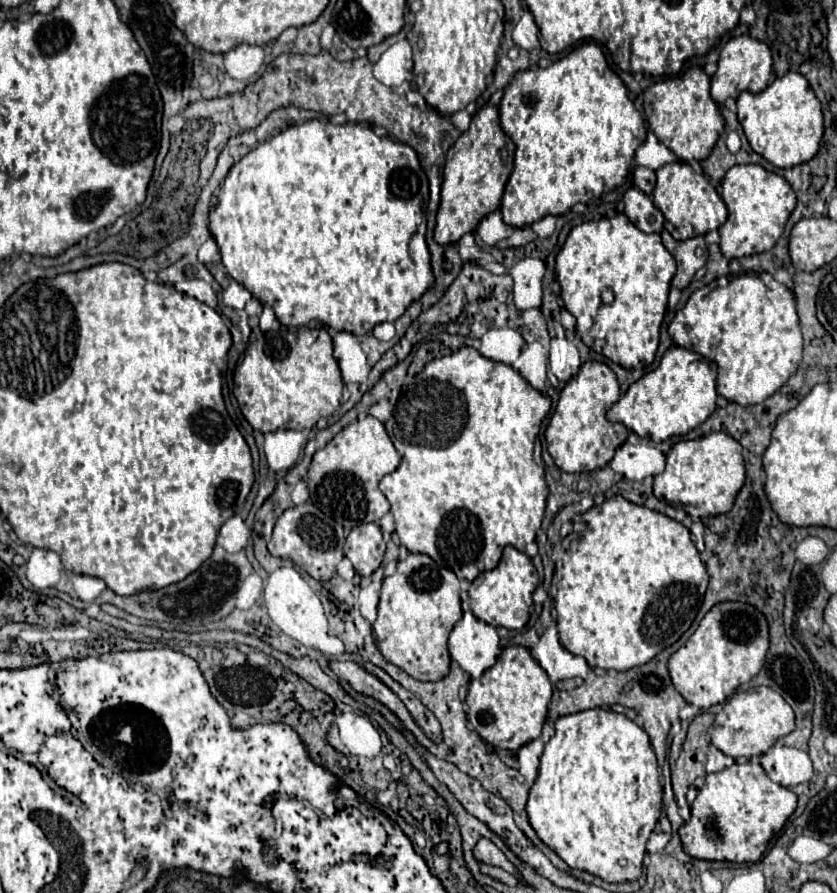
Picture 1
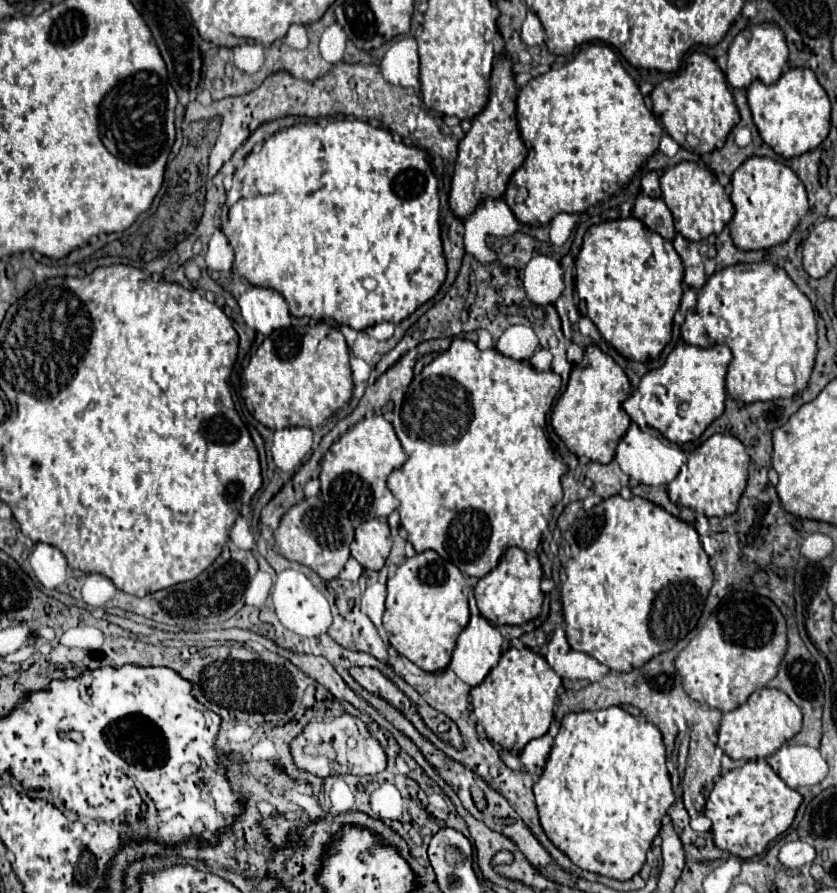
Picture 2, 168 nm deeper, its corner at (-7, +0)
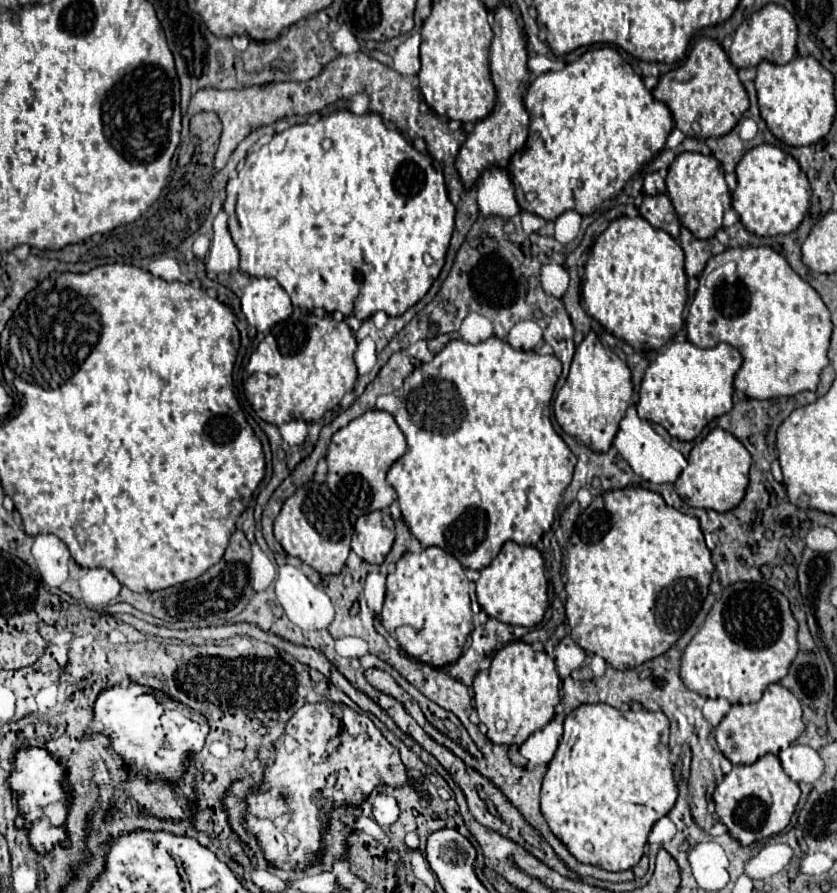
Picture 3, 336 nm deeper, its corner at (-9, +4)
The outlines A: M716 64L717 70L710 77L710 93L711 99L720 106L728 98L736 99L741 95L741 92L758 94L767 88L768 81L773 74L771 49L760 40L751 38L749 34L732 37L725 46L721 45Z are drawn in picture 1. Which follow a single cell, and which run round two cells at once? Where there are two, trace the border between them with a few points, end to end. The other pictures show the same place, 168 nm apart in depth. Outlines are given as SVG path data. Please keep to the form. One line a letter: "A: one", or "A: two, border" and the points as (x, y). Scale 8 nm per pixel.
A: one

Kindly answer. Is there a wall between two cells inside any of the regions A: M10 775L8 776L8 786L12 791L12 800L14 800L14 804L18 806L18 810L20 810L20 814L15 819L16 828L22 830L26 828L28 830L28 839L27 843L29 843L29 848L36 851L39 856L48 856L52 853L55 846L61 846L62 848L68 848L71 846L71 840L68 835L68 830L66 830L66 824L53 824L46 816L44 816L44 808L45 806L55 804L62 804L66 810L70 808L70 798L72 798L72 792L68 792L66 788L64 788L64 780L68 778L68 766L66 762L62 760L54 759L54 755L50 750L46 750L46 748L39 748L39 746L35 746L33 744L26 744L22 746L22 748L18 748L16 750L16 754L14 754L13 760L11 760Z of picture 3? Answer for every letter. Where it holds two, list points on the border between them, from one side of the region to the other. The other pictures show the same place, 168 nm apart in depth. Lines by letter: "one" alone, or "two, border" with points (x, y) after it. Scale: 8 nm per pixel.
A: one

